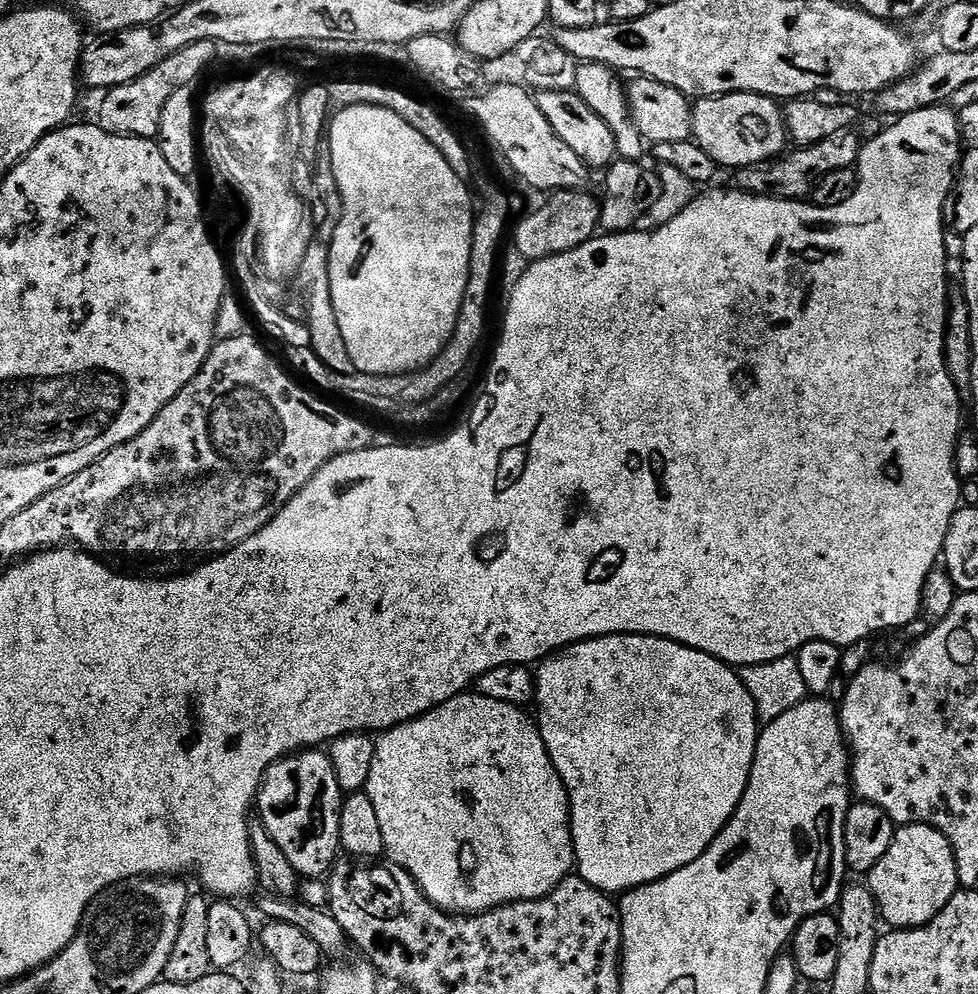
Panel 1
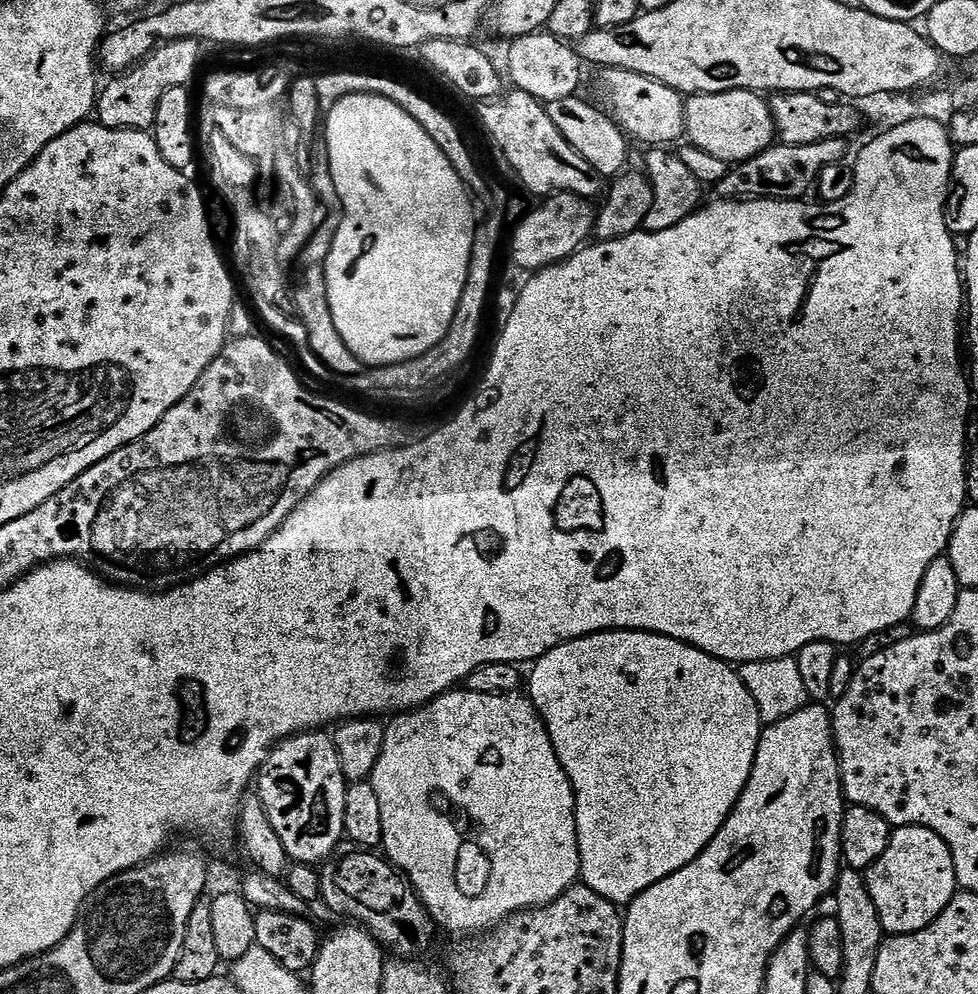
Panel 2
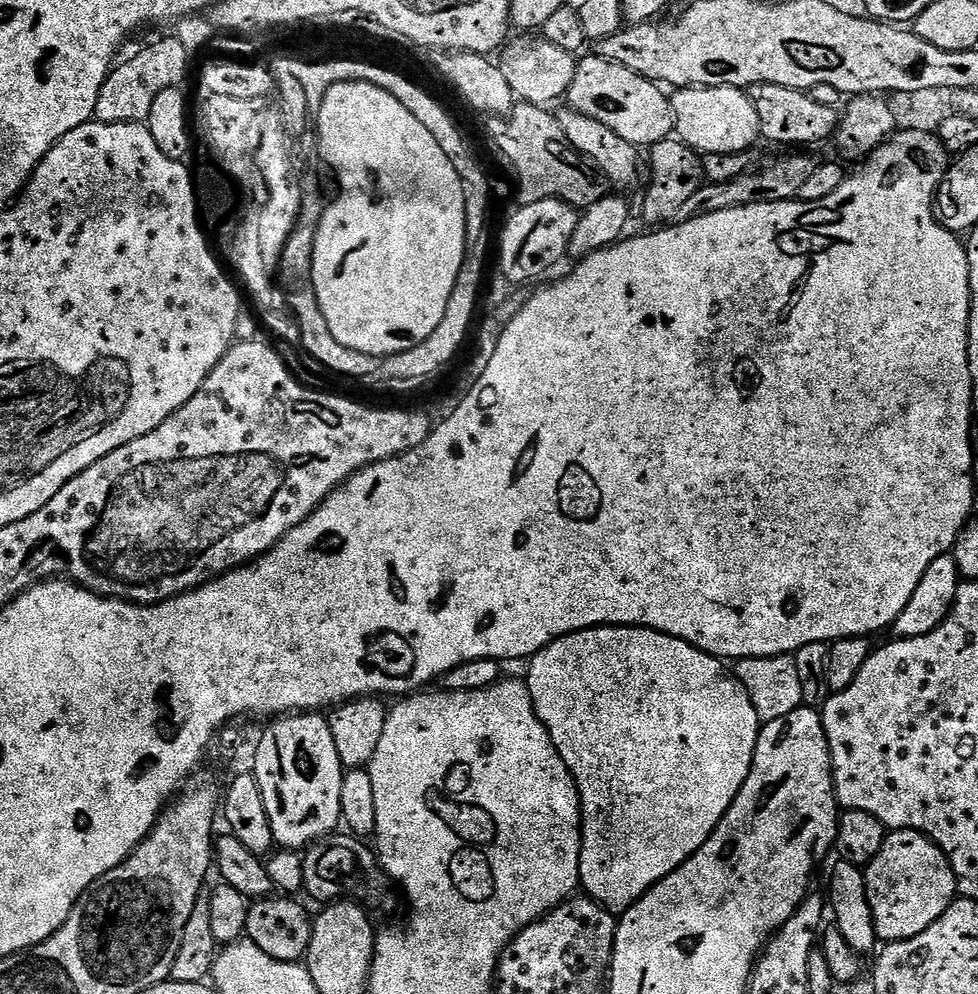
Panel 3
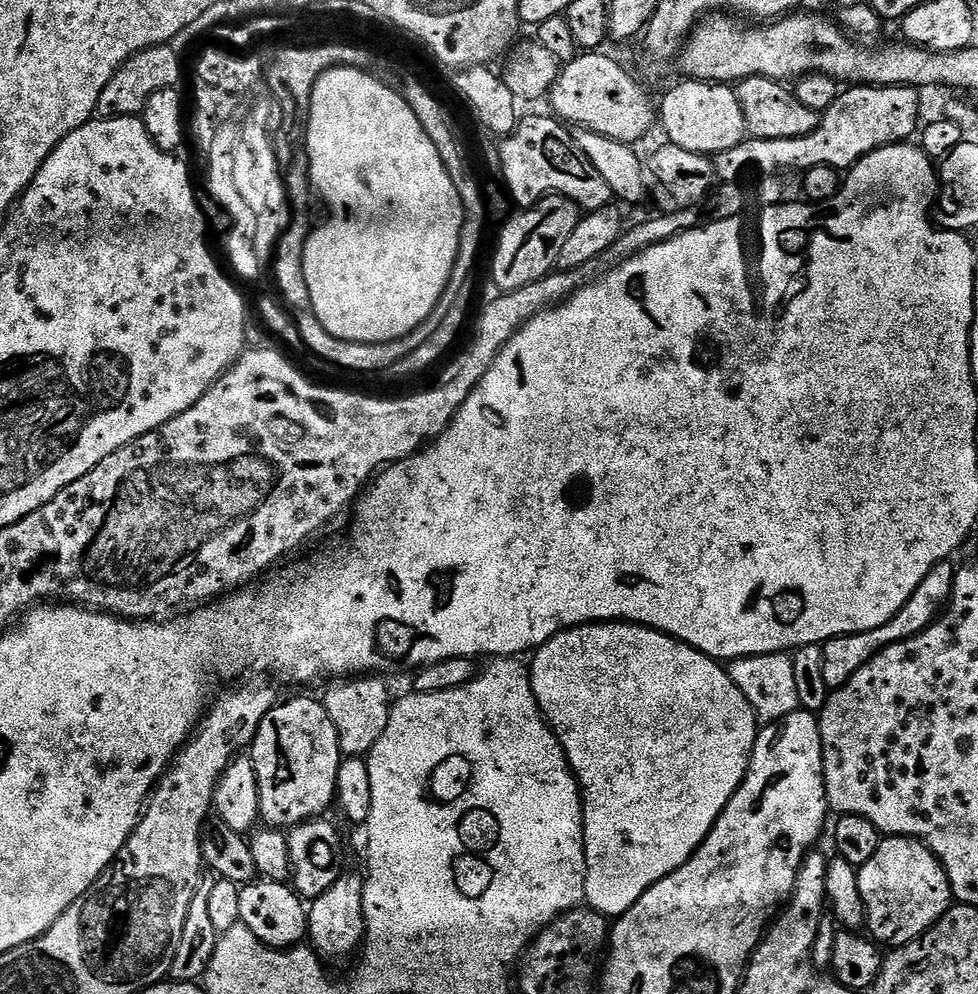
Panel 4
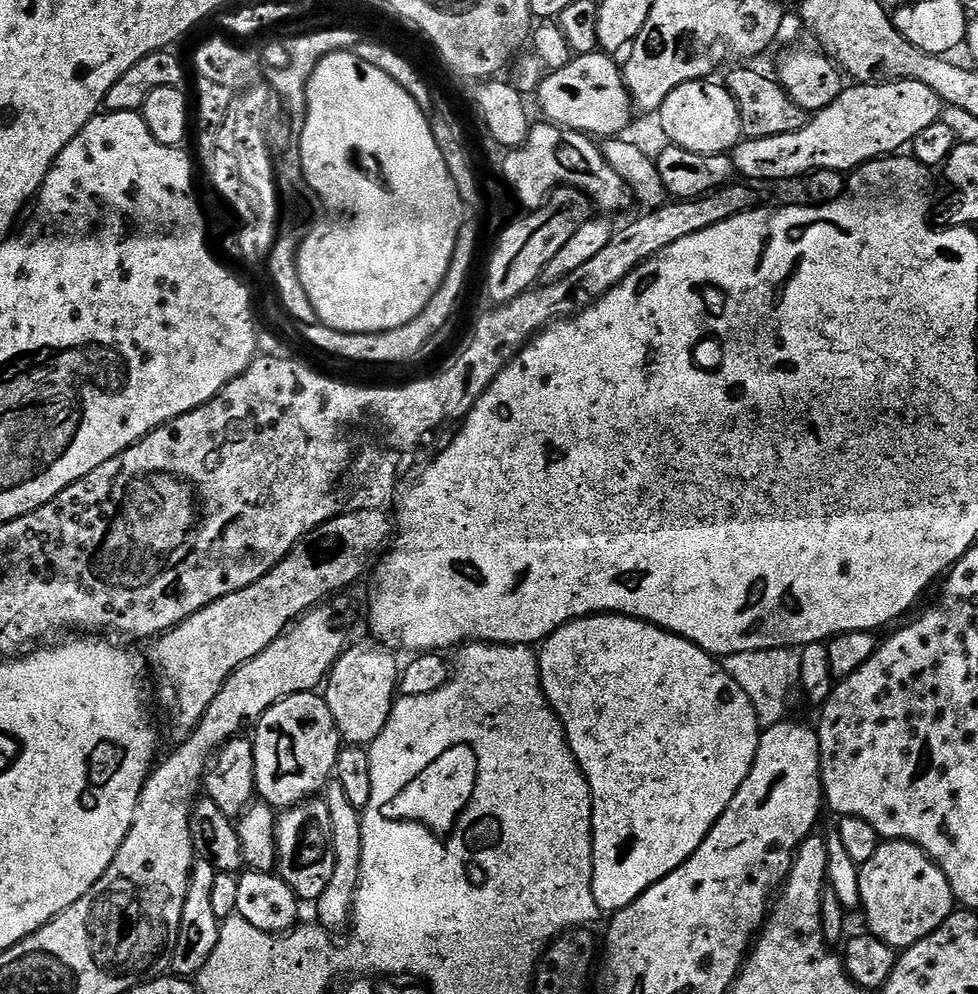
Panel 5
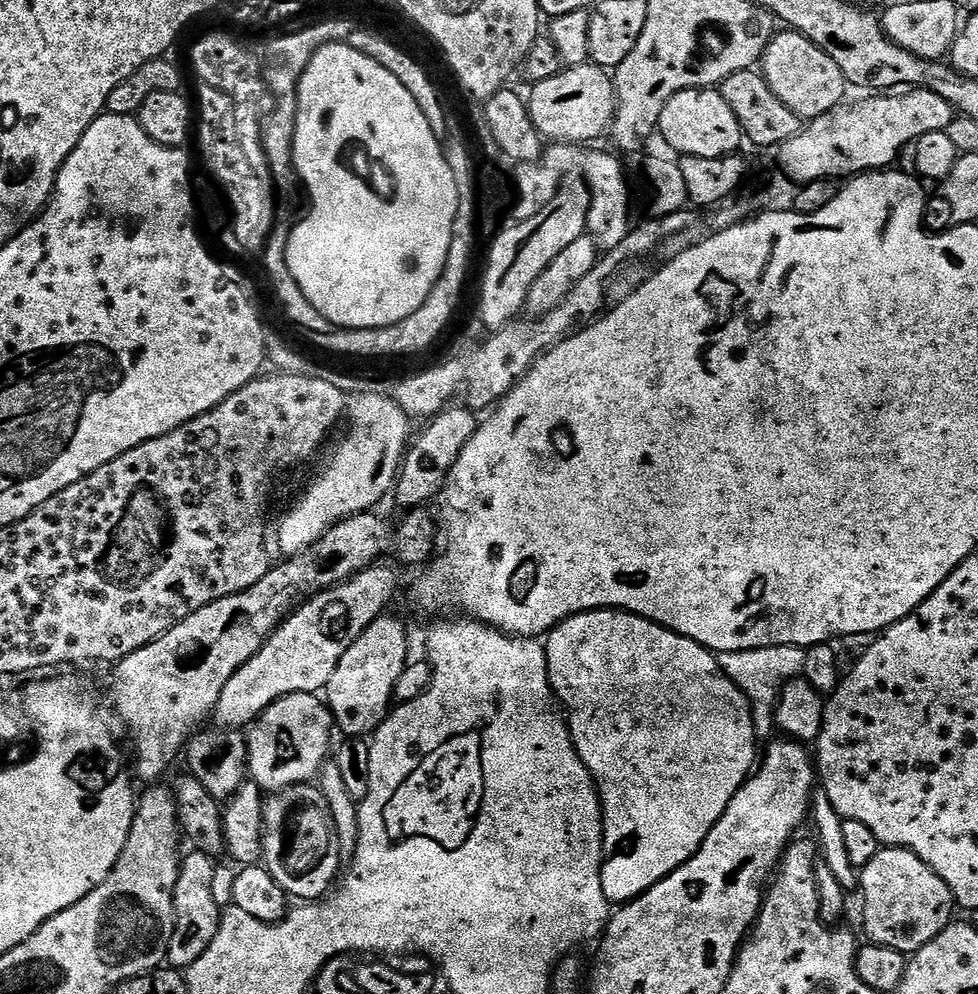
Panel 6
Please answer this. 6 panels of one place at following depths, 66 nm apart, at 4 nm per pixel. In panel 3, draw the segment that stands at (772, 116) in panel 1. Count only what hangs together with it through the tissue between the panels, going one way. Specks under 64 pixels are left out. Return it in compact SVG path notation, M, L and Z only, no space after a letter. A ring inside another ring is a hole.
M682 88L673 91L670 99L675 135L693 153L710 156L747 153L748 147L761 139L758 110L754 110L751 95L745 89Z

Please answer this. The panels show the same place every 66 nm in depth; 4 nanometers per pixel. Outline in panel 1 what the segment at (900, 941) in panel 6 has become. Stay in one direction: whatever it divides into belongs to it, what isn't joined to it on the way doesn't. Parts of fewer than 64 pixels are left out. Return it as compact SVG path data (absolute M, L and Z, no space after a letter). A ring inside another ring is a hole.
M929 824L899 825L890 842L890 850L886 850L886 854L882 854L882 858L878 858L876 865L866 873L866 886L872 891L872 897L876 899L879 919L883 923L885 920L889 929L920 928L924 924L929 924L961 887L954 850L948 839Z

